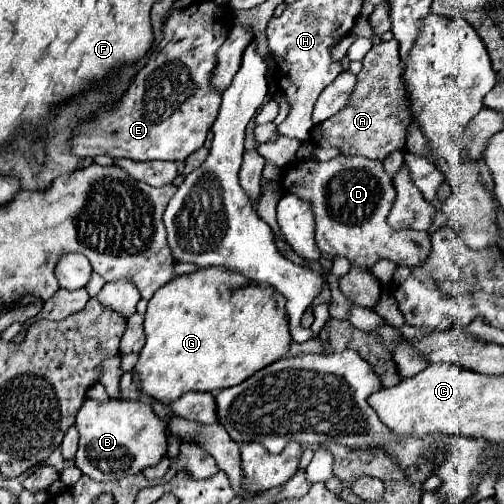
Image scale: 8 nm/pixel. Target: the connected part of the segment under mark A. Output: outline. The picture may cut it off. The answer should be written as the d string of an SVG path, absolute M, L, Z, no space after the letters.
M383 42L383 46L373 46L369 54L365 54L363 70L357 74L355 90L349 94L347 106L335 116L327 118L321 124L311 128L311 142L321 148L339 148L341 154L365 156L369 160L385 160L391 152L405 148L405 130L411 122L405 90L401 80L401 64L399 64L399 48L397 42Z

